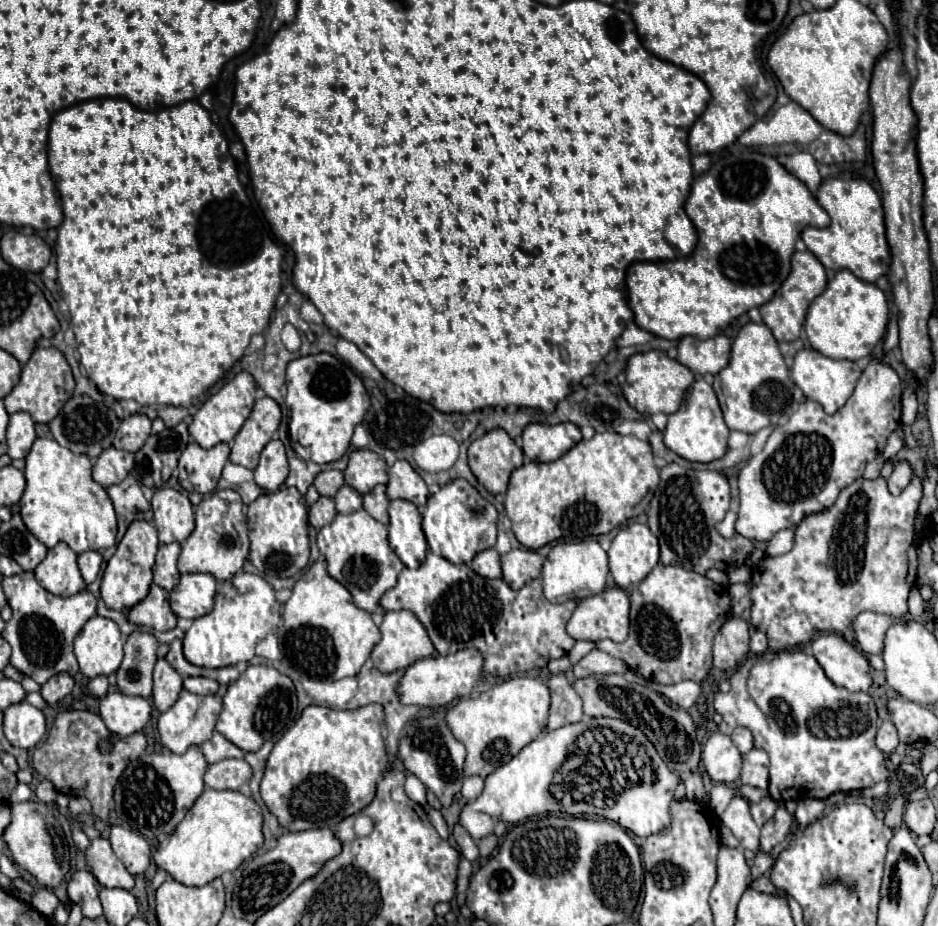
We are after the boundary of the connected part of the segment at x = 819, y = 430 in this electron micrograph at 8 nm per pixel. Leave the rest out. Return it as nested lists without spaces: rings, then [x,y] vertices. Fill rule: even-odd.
[[[873,356],[867,368],[863,370],[855,392],[843,408],[835,414],[825,414],[821,404],[805,400],[797,412],[793,412],[785,422],[777,424],[763,450],[749,458],[749,462],[739,472],[739,514],[735,522],[737,534],[755,540],[767,542],[785,528],[795,528],[803,516],[811,512],[827,510],[835,504],[839,492],[863,476],[867,462],[885,448],[887,436],[899,426],[901,420],[901,380],[897,372],[879,356]]]

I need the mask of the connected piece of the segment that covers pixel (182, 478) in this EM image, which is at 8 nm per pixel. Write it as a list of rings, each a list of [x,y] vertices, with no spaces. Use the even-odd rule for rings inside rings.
[[[227,443],[217,444],[209,450],[199,444],[189,444],[179,458],[177,480],[187,492],[211,494],[221,478],[221,470],[229,460],[231,448]]]

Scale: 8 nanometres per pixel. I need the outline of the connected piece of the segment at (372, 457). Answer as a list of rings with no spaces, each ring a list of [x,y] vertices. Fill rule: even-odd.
[[[353,450],[345,468],[345,482],[359,494],[367,494],[377,484],[387,484],[387,464],[371,450]]]

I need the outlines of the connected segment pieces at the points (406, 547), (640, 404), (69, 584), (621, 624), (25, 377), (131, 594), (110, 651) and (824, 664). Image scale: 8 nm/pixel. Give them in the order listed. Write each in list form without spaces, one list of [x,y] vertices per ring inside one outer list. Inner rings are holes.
[[[409,500],[389,504],[389,546],[407,568],[419,568],[427,554],[427,540],[421,530],[421,514]]]
[[[649,350],[643,354],[633,354],[627,360],[625,366],[625,382],[621,386],[625,400],[641,414],[673,414],[681,400],[685,390],[691,386],[691,382],[695,380],[693,372],[679,364],[677,360],[671,360],[665,352],[657,352],[657,350]]]
[[[57,544],[35,568],[39,584],[55,596],[75,596],[85,590],[85,580],[77,568],[77,554],[67,544]]]
[[[607,588],[595,596],[579,600],[571,620],[567,622],[567,632],[575,640],[603,640],[609,638],[613,642],[627,640],[629,634],[629,596],[621,588]]]
[[[39,346],[39,348],[35,348],[29,362],[23,366],[19,384],[5,396],[3,402],[5,402],[5,408],[9,414],[23,410],[23,412],[29,412],[35,422],[47,424],[49,420],[53,420],[59,414],[61,406],[71,398],[73,388],[75,388],[75,380],[73,380],[73,374],[71,374],[71,368],[69,368],[65,356],[53,346],[49,346],[49,348]]]
[[[147,520],[131,522],[123,540],[117,544],[117,552],[111,556],[111,560],[107,562],[107,568],[103,572],[101,598],[109,608],[129,610],[131,606],[135,606],[139,600],[143,600],[147,596],[149,586],[151,586],[151,578],[153,578],[151,570],[155,564],[157,546],[159,546],[157,530],[151,522],[147,522]]]
[[[93,616],[75,638],[75,656],[77,656],[81,672],[87,678],[95,678],[101,674],[109,676],[111,672],[115,672],[123,660],[123,636],[121,636],[119,626],[109,618]]]
[[[821,634],[811,644],[813,656],[835,686],[867,692],[871,686],[869,662],[861,650],[839,634]]]

